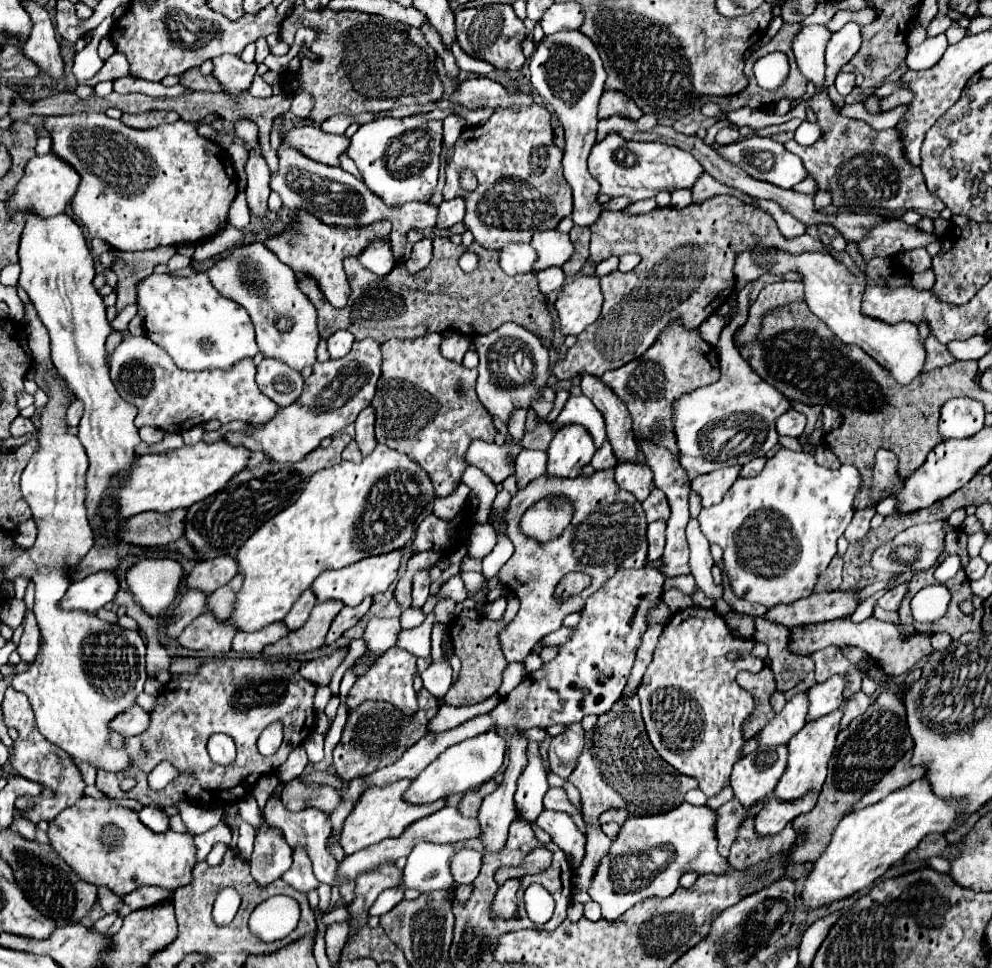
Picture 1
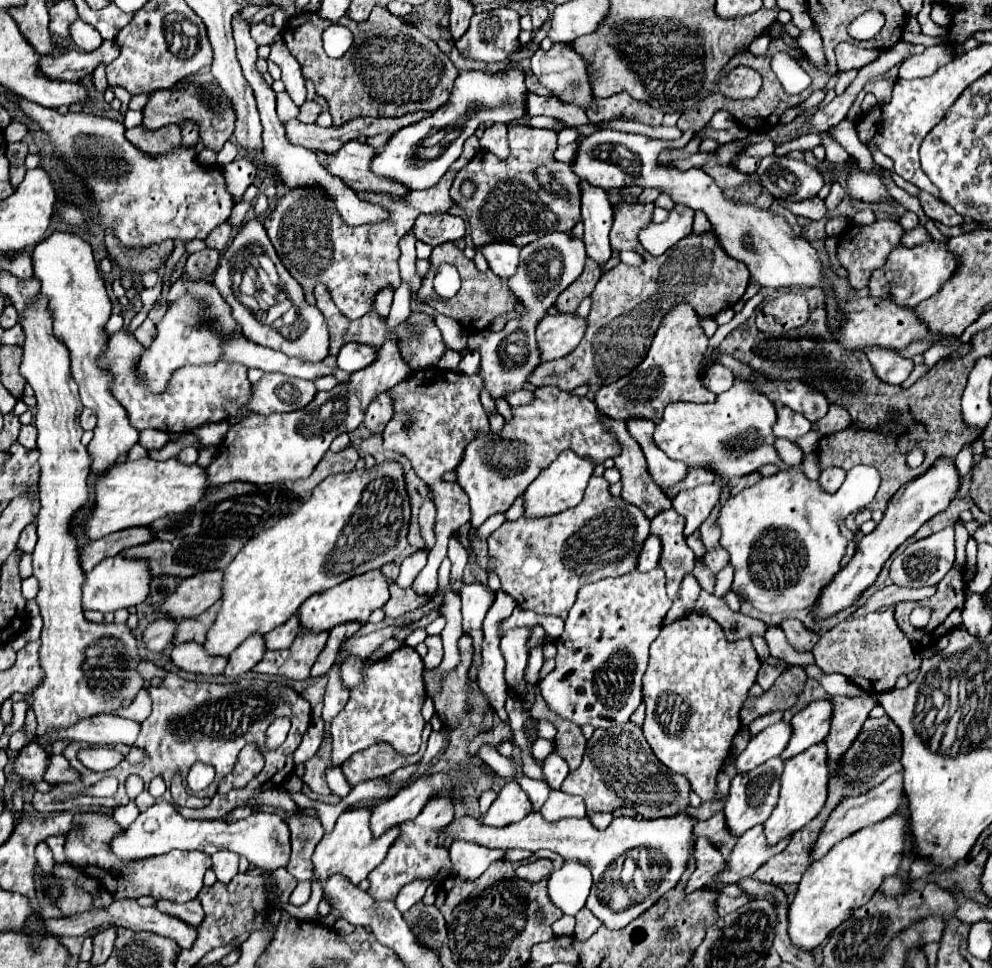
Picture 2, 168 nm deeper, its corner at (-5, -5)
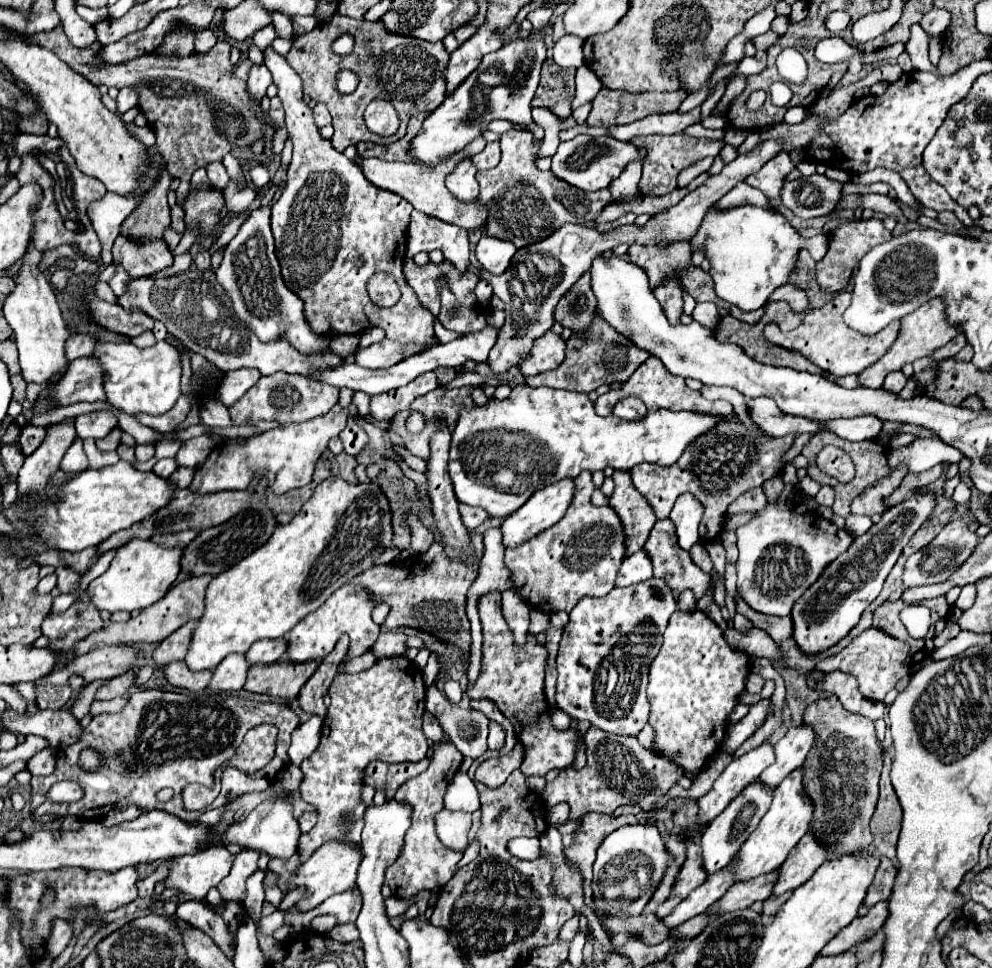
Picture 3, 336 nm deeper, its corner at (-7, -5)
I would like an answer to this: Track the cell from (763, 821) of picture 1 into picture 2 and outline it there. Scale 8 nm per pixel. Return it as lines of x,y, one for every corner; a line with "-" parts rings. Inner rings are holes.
761,824
753,826
739,838
731,858
727,858
725,870
721,872
721,882
735,884
739,878
751,876
771,856
785,850
787,842
789,838
785,838
785,842
777,842
777,846
765,846
765,834
761,834

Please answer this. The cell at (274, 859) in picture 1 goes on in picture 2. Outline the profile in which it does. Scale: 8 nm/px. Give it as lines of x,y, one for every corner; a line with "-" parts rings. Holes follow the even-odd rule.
157,802
151,808
147,808
145,812
141,812
139,818
111,842
111,848
117,854
117,858
125,860
125,862
167,854
173,848
201,850
205,854
215,854
217,850
229,848
237,854
243,854
253,866
257,866
265,872
275,872
277,868
287,866
289,854
291,854
289,828
283,822
283,818
277,814
259,812
259,814
251,814
251,816
237,820
237,822
185,820
167,802

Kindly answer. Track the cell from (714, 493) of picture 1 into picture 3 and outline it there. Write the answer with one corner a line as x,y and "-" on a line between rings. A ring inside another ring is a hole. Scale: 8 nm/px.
683,494
675,500
669,520
675,524
677,542
683,550
691,550
691,546
699,542
697,528
699,528
701,516
703,516
703,506
691,494

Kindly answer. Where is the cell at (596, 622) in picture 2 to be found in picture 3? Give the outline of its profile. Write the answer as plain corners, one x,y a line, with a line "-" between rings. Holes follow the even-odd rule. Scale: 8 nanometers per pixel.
649,578
627,588
613,588
611,594
603,598
583,598
569,614
571,620
565,626
559,644
557,706
571,718
587,720
605,732
637,736
649,720
649,702
645,696
649,666
663,644
663,630
675,610
677,602
671,588
659,578

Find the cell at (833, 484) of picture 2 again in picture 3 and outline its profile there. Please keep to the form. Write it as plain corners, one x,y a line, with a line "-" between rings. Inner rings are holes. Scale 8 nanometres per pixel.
821,486
819,494
817,494
817,504
819,506
831,506
833,504
833,496
835,496
835,490
831,486

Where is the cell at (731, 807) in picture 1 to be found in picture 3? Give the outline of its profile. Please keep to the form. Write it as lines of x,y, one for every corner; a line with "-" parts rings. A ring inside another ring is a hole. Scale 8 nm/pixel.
689,842
687,844
687,858
679,870
679,876
673,884
669,898
657,908
657,918
667,916
683,898
687,898
687,894
691,890
701,886
705,880
707,880
707,872
701,866
701,846
697,842

